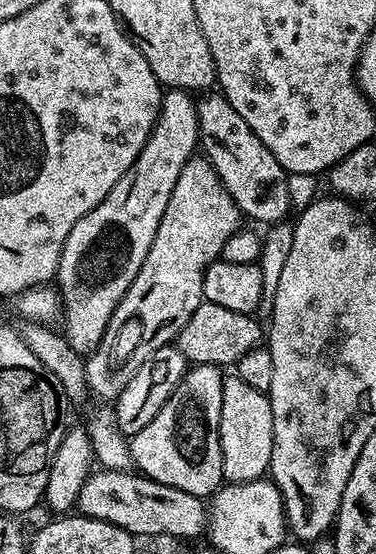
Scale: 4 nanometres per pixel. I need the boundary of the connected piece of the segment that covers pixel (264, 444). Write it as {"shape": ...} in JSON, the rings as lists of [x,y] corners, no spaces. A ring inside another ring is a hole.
{"shape":[[[235,373],[223,378],[223,407],[219,409],[219,449],[223,453],[223,473],[225,483],[246,483],[262,478],[268,472],[271,461],[271,449],[275,441],[275,417],[271,413],[271,401],[268,394],[259,389],[251,389]]]}

